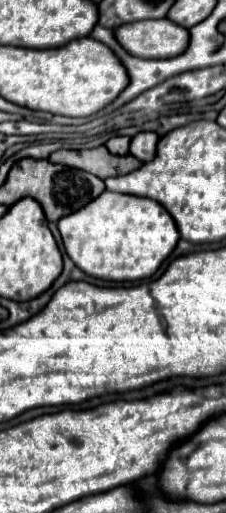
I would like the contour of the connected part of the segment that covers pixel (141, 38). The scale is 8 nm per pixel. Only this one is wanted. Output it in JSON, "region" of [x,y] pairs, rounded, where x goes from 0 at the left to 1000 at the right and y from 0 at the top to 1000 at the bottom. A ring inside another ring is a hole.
{"region":[[[743,35],[540,47],[540,55],[504,55],[504,70],[558,101],[575,101],[584,109],[611,109],[611,113],[761,113],[779,105],[805,105],[832,90],[832,58],[779,51]]]}

